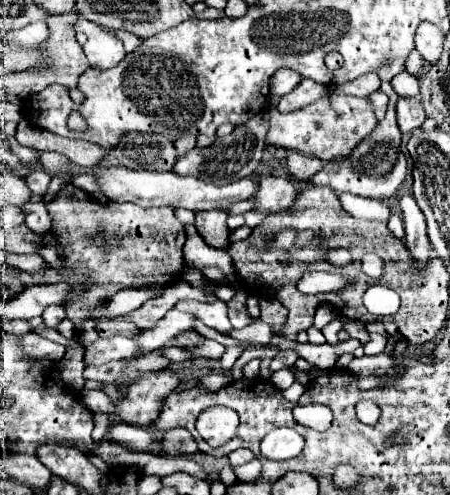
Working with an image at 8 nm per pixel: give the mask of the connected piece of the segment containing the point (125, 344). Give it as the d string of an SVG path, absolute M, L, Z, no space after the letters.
M113 336L99 338L93 344L85 346L85 364L105 364L111 360L125 360L133 356L135 342L131 338Z

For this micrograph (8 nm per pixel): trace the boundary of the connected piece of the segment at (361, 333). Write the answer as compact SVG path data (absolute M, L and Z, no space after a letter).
M347 322L347 324L343 326L343 330L345 330L351 338L359 340L359 342L361 342L361 346L363 346L363 344L367 344L367 340L369 340L369 332L365 330L365 326L363 326L361 322Z

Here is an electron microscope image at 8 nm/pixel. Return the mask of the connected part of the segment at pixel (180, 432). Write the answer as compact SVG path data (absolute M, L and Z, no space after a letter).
M173 428L167 430L163 434L161 440L163 446L163 454L167 456L187 456L187 454L195 454L197 452L197 442L193 440L193 436L185 430L185 428Z

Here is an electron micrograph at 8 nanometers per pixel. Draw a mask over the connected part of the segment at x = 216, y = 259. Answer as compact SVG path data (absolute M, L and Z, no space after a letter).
M193 226L187 228L187 242L183 248L183 256L187 266L191 268L205 268L205 266L219 266L223 270L223 274L231 274L233 268L233 260L229 256L227 250L211 250L211 246L207 246L197 230Z

